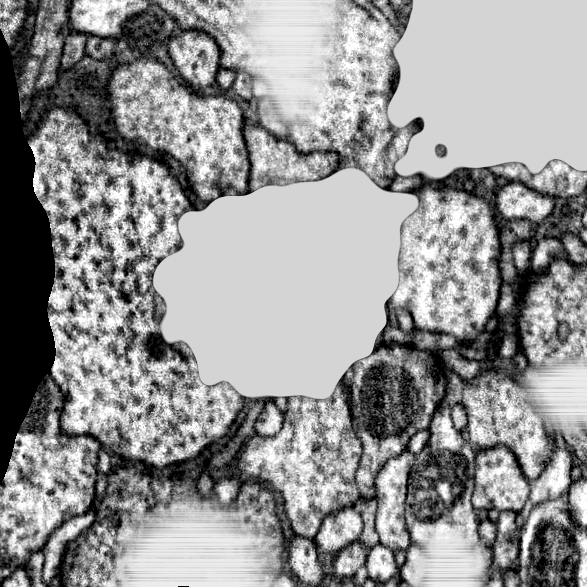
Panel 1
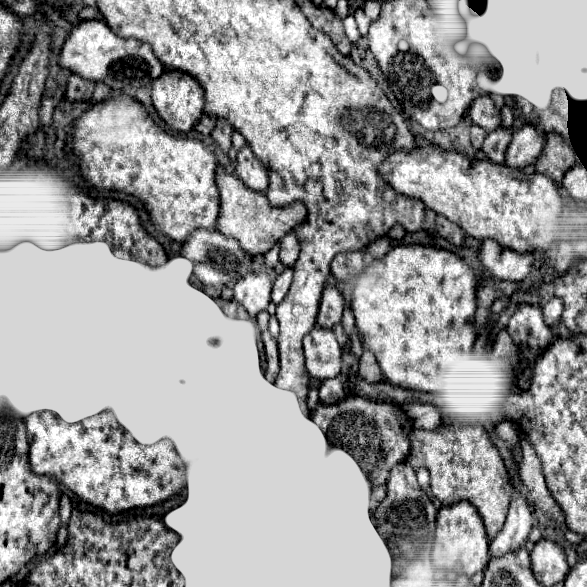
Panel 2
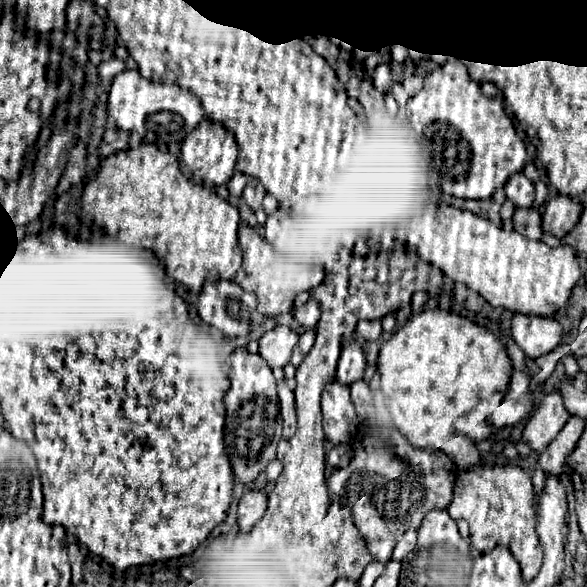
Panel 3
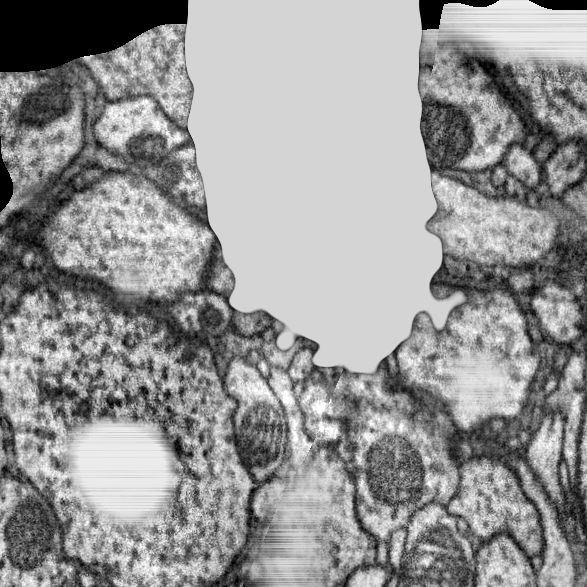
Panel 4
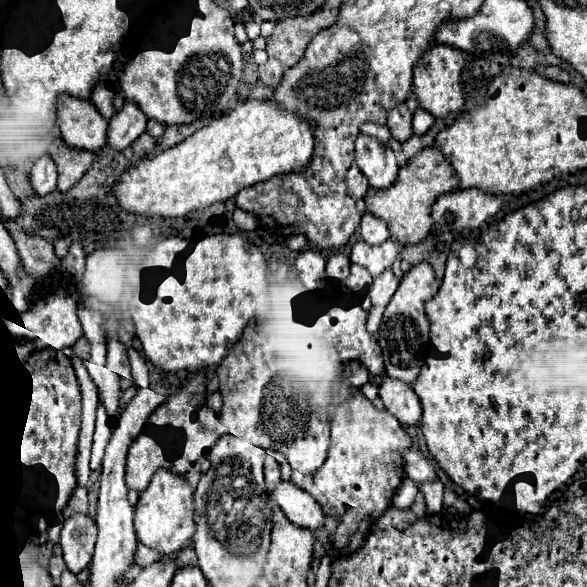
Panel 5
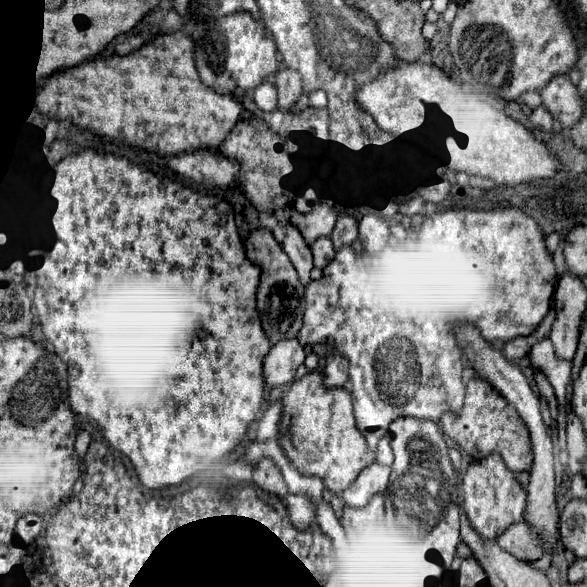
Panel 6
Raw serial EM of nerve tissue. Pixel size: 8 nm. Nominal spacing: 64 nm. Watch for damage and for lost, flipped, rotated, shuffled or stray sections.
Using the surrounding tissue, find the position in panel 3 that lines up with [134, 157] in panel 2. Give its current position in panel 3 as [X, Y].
[163, 210]

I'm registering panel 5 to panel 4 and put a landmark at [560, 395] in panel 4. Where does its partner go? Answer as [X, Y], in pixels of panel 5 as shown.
[115, 354]

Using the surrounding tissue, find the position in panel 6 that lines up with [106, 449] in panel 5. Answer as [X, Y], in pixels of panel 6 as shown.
[552, 436]

